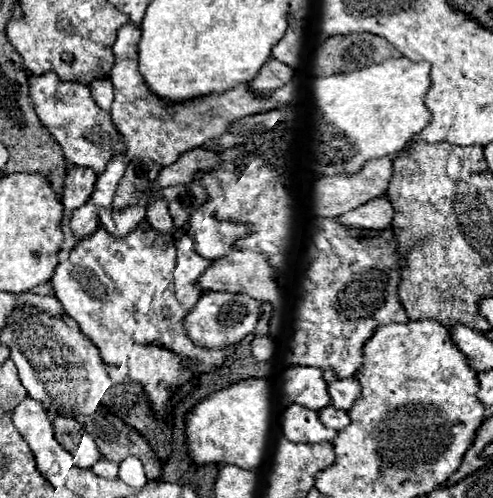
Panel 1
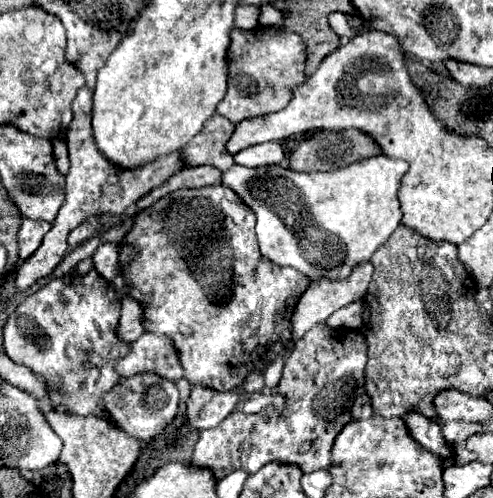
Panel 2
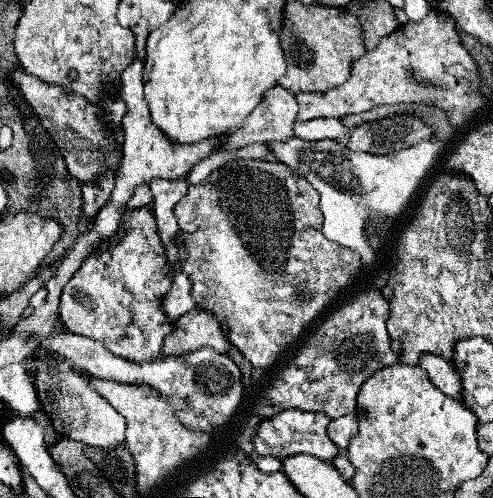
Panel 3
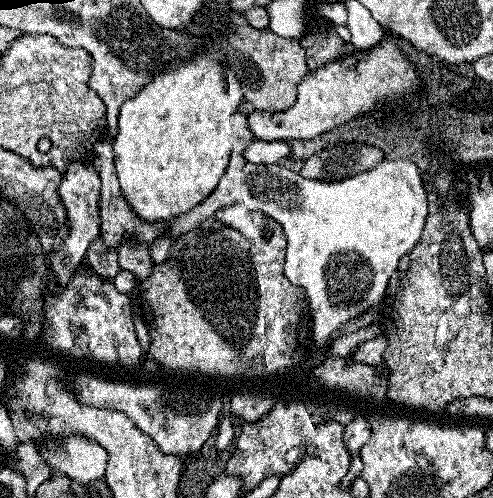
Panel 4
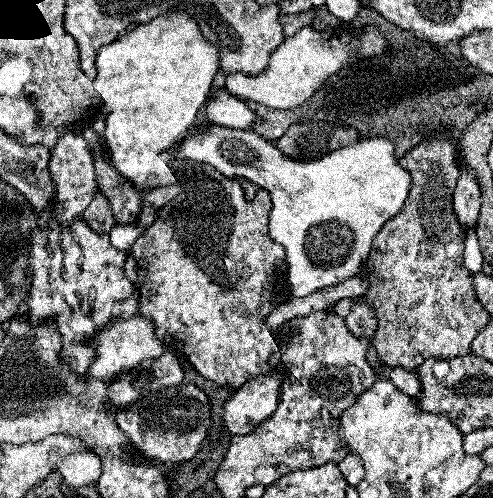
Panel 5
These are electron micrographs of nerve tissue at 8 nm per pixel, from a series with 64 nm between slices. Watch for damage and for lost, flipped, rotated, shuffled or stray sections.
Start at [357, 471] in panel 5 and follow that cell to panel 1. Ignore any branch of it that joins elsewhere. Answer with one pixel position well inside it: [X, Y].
[344, 391]

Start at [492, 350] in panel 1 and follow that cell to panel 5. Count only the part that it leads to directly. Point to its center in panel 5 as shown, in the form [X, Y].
[407, 382]

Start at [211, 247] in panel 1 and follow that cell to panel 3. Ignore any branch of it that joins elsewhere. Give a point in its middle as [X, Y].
[177, 301]

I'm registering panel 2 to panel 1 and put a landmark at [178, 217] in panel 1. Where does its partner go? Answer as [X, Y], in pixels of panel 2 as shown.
[123, 273]

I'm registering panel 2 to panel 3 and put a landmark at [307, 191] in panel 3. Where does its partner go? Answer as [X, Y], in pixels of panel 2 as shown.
[245, 213]

